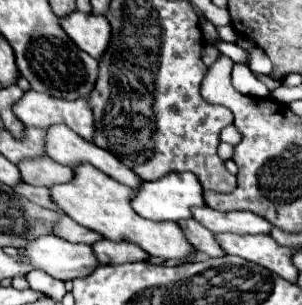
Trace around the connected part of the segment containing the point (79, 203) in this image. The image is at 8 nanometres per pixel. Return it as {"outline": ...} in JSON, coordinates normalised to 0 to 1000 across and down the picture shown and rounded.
{"outline":[[[278,534],[245,554],[252,580],[232,600],[212,600],[199,613],[172,613],[179,659],[205,679],[205,692],[252,718],[265,738],[344,770],[364,790],[424,790],[483,823],[503,843],[523,849],[623,849],[649,836],[649,810],[616,784],[603,744],[589,731],[523,731],[497,718],[470,718],[444,685],[437,685],[437,646],[450,626],[437,613],[417,613],[391,600],[384,587],[358,580],[351,567],[325,561],[318,548]]]}

